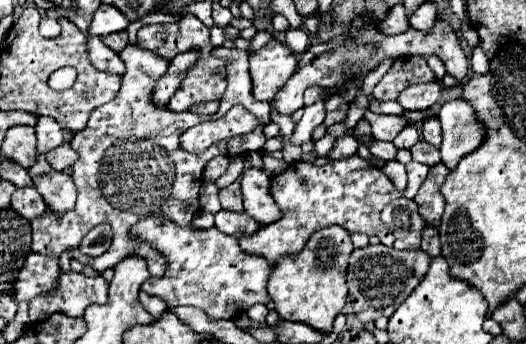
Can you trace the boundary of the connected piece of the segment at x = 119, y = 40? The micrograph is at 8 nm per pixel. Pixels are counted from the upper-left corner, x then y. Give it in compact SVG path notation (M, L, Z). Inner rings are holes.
M122 30L122 32L116 32L116 34L108 34L108 36L102 38L102 42L104 42L110 50L114 50L114 52L118 54L118 52L124 50L124 46L128 44L128 32Z

